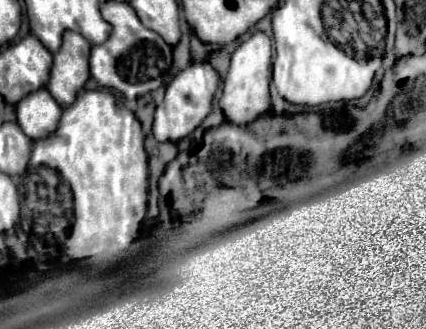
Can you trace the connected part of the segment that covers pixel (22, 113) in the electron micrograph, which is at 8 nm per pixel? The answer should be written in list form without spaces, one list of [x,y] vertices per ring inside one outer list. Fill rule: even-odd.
[[[41,88],[17,104],[17,122],[31,140],[41,140],[55,132],[63,108]]]

